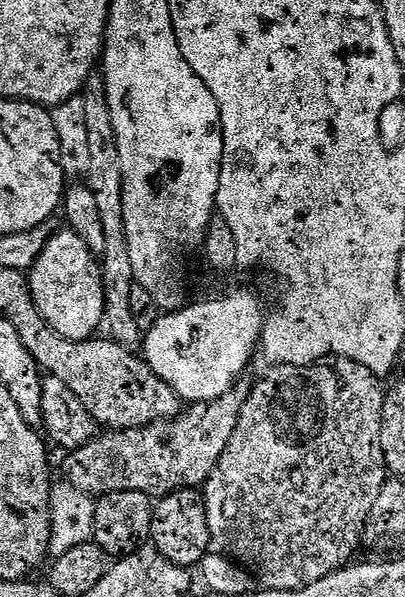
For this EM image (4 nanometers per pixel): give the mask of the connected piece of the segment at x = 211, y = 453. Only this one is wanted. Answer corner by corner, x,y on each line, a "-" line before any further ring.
236,383
234,388
221,394
221,398
213,398
209,402
190,405
186,410
180,411
178,416
173,416
169,420
159,420
157,423
147,424
143,428
104,431
87,445
81,446
67,456
66,479
73,487
77,487
79,491
94,498
114,492
143,492
144,490
162,498
183,489
198,489
200,486
206,485
225,446
229,446
229,438
233,438
233,430
237,430
241,410
251,393
252,385
243,383

